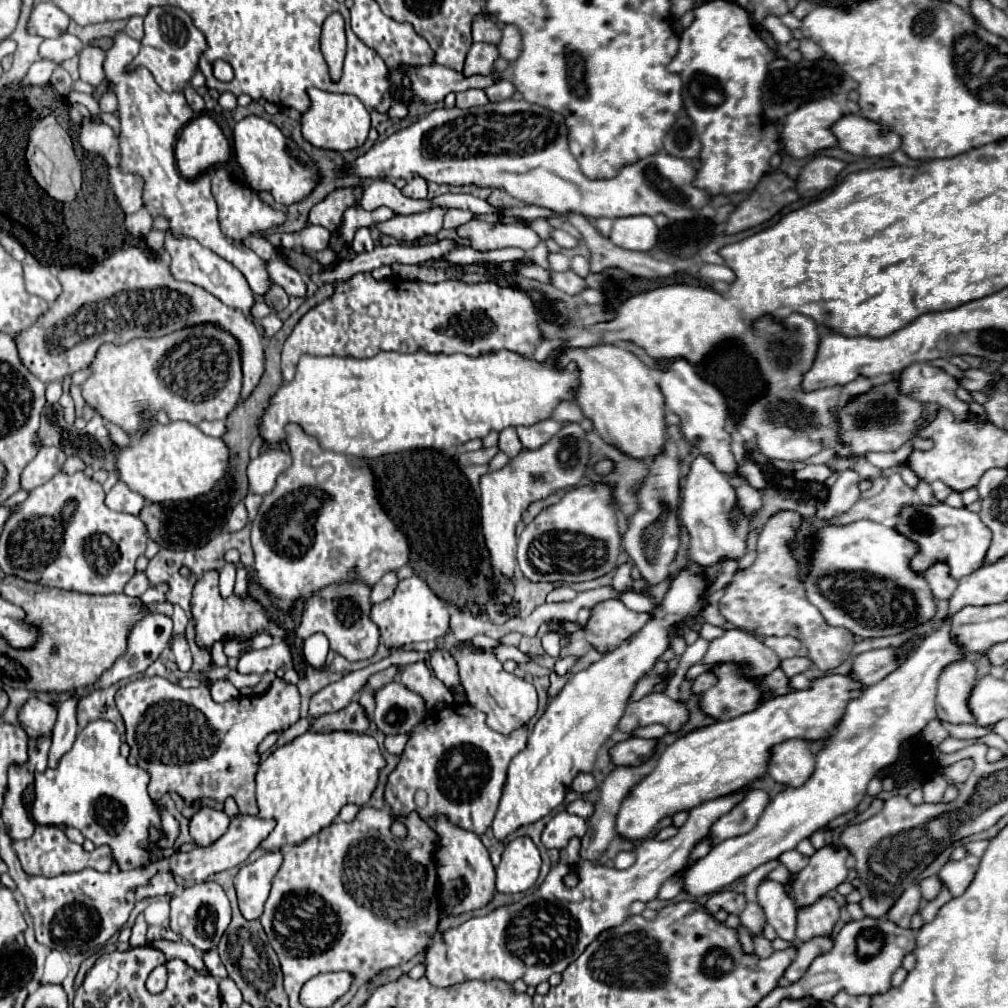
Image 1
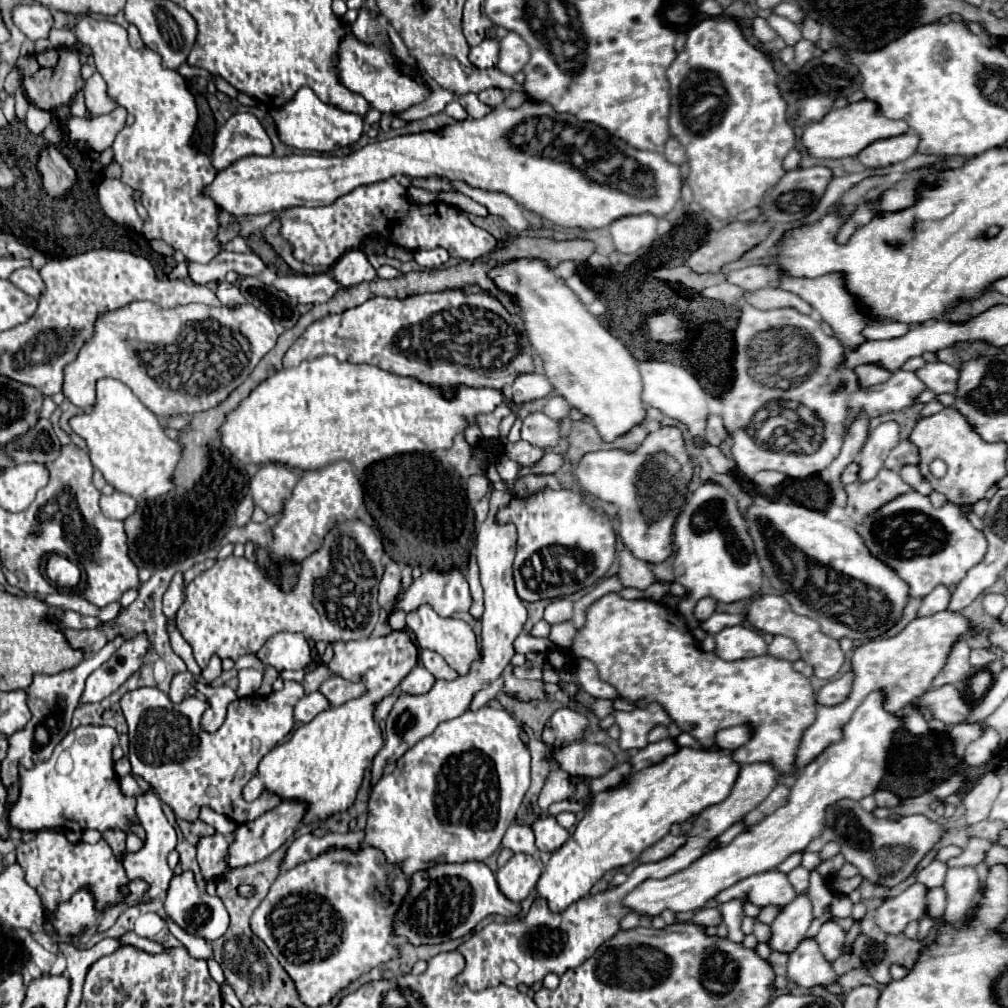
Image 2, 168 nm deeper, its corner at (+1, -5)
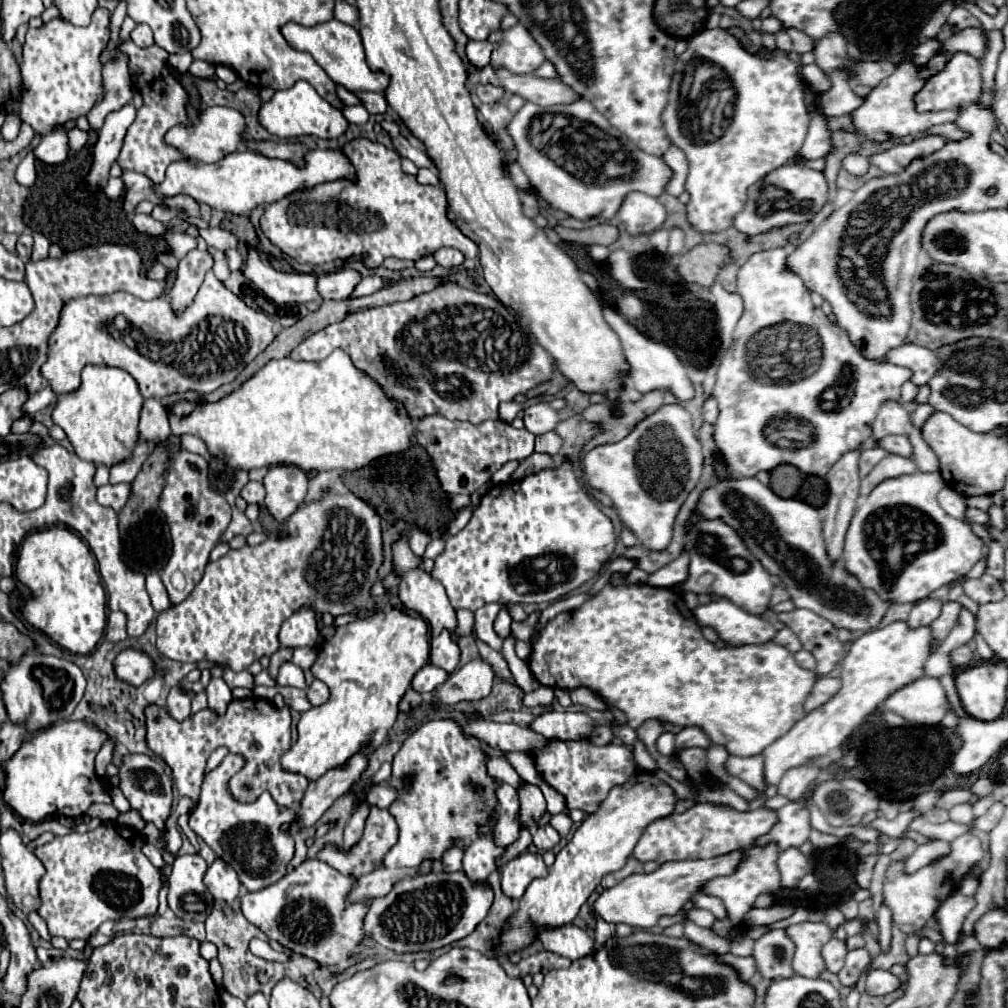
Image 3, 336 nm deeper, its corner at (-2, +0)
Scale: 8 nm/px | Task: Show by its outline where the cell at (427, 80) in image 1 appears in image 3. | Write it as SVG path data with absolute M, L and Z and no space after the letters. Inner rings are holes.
M331 19L327 23L319 23L315 27L303 27L297 23L287 23L283 29L285 39L299 51L307 51L313 55L313 59L323 67L323 71L337 83L343 85L345 89L353 91L353 93L361 93L361 91L375 91L375 93L383 93L389 85L389 77L385 77L385 73L377 73L371 71L367 61L365 61L365 51L363 51L363 43L361 43L361 35L355 27L341 23L337 19Z

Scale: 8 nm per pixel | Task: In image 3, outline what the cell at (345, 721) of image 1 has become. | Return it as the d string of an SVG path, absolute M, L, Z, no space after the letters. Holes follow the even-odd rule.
M407 689L407 693L405 693L405 697L401 699L401 705L399 705L399 711L403 711L403 713L409 713L413 707L419 707L421 705L421 695L417 693L417 691L413 691L413 689Z

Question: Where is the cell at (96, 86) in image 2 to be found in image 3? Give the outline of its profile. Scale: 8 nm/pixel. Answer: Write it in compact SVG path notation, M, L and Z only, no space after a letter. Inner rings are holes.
M111 53L111 61L103 65L103 99L93 105L87 119L95 131L101 129L107 113L121 109L133 99L133 83L127 69L127 57Z

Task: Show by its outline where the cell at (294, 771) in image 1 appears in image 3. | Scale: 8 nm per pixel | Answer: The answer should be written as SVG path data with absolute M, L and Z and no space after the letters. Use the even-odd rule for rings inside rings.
M385 611L367 619L357 619L353 623L335 627L331 641L319 651L313 675L329 685L331 699L319 707L313 707L301 715L297 723L299 737L289 751L281 755L281 769L289 773L301 773L307 779L317 779L331 769L345 767L347 761L365 751L373 753L387 739L389 729L397 719L397 703L411 685L413 675L427 663L425 645L429 645L429 627L421 617L409 617L403 611Z

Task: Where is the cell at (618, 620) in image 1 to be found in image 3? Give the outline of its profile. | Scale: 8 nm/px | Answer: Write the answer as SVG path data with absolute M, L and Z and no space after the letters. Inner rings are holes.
M605 585L593 599L585 601L579 609L575 611L569 611L569 613L561 613L557 615L555 619L551 619L545 629L539 633L539 639L531 641L531 635L533 635L533 625L537 621L537 613L529 615L529 619L525 623L513 623L511 625L511 631L517 639L523 639L527 643L531 643L531 657L529 657L529 667L531 667L531 673L535 675L535 679L541 683L541 685L547 685L547 687L567 687L567 689L573 689L573 687L589 687L593 691L599 693L599 697L605 697L609 703L613 703L615 707L619 707L625 715L627 715L627 725L637 729L643 721L647 719L661 719L661 721L669 721L677 727L699 727L707 733L707 737L711 739L713 745L721 745L725 747L731 755L739 755L739 757L753 757L753 755L759 755L765 747L769 747L777 737L785 735L793 723L797 723L801 717L805 717L805 697L811 693L815 681L817 681L817 675L813 671L807 671L807 669L801 669L797 665L797 661L793 659L795 655L789 653L785 647L781 645L775 645L773 641L769 643L763 643L763 645L743 645L743 647L715 647L713 643L709 643L703 633L701 633L701 627L699 623L695 621L693 623L693 613L685 607L681 595L677 595L675 591L671 589L657 589L657 587L651 587L651 585L631 585L631 587L613 587L613 585Z

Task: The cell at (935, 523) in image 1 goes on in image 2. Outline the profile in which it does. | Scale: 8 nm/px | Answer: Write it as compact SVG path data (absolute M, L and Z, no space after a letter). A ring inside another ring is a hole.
M916 490L900 494L868 514L860 522L858 534L870 554L892 568L910 586L912 598L924 598L936 586L956 586L986 554L984 534L960 514L956 504L948 502L942 508L934 508L930 498Z

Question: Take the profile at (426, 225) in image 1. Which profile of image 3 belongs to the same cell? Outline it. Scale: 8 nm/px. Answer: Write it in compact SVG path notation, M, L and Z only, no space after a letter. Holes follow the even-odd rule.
M443 247L443 249L435 251L433 257L435 257L435 261L437 261L441 267L447 267L447 269L459 267L459 265L463 263L463 259L465 259L465 257L463 257L457 249L453 249L453 247Z

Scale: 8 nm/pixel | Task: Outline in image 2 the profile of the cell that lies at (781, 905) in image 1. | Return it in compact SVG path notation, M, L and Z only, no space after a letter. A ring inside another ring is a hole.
M778 868L754 874L726 890L722 890L714 900L718 904L732 900L734 896L748 896L750 902L764 908L768 904L776 906L788 906L798 894L794 892L792 884L788 882L788 874L780 872Z

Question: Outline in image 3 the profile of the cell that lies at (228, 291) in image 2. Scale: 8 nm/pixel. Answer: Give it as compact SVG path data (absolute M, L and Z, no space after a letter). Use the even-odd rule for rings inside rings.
M211 251L213 257L215 257L215 265L213 265L213 273L219 281L225 281L225 277L229 277L229 267L227 267L227 261L225 261L225 255L219 253L219 251Z

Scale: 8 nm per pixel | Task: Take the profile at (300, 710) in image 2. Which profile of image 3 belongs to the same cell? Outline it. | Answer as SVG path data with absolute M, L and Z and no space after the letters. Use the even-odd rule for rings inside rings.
M277 685L277 691L283 695L285 703L291 709L299 711L299 713L305 713L305 711L309 711L313 707L313 705L309 705L309 699L305 697L305 691L303 689L297 689L297 687L279 687Z

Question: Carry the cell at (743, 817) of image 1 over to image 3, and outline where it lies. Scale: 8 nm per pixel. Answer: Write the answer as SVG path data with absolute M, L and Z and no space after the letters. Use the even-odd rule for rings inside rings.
M809 765L789 769L783 775L781 783L777 785L777 793L787 799L799 799L807 791L809 783L817 777L817 773L819 773L819 767L809 767Z

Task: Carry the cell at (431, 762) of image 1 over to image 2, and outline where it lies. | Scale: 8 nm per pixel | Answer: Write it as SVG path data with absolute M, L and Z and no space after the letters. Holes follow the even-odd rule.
M480 708L480 710L466 710L464 714L456 716L456 718L450 718L450 720L444 720L438 724L438 728L422 738L416 746L412 746L398 762L396 762L396 768L392 774L384 776L372 790L370 794L370 802L368 802L368 824L366 824L366 840L364 844L368 846L374 846L378 848L386 862L388 864L396 864L400 866L400 870L404 872L404 876L412 876L414 872L420 872L420 870L428 870L430 866L436 866L436 864L444 864L444 862L484 862L496 848L500 848L500 840L504 836L504 832L508 830L508 826L512 824L522 800L524 800L524 794L526 790L530 788L530 750L528 746L520 740L520 732L522 732L522 726L502 708Z

